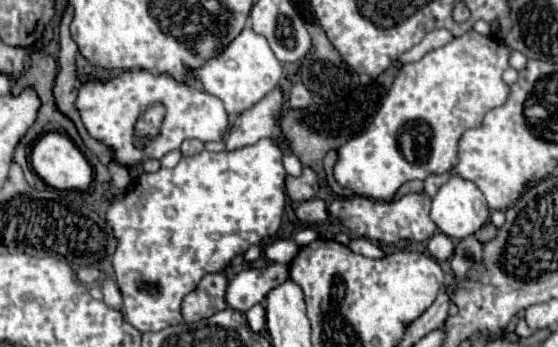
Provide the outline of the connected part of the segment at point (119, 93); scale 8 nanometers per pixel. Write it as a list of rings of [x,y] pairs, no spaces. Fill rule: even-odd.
[[[124,71],[106,83],[84,83],[76,99],[76,109],[90,137],[112,149],[112,159],[124,167],[136,167],[148,159],[162,159],[168,151],[178,149],[184,139],[200,139],[204,143],[220,141],[228,127],[228,115],[218,97],[192,89],[174,77],[152,75],[150,71]],[[156,103],[166,107],[160,131],[154,137],[140,137],[142,147],[138,147],[136,123]]]

